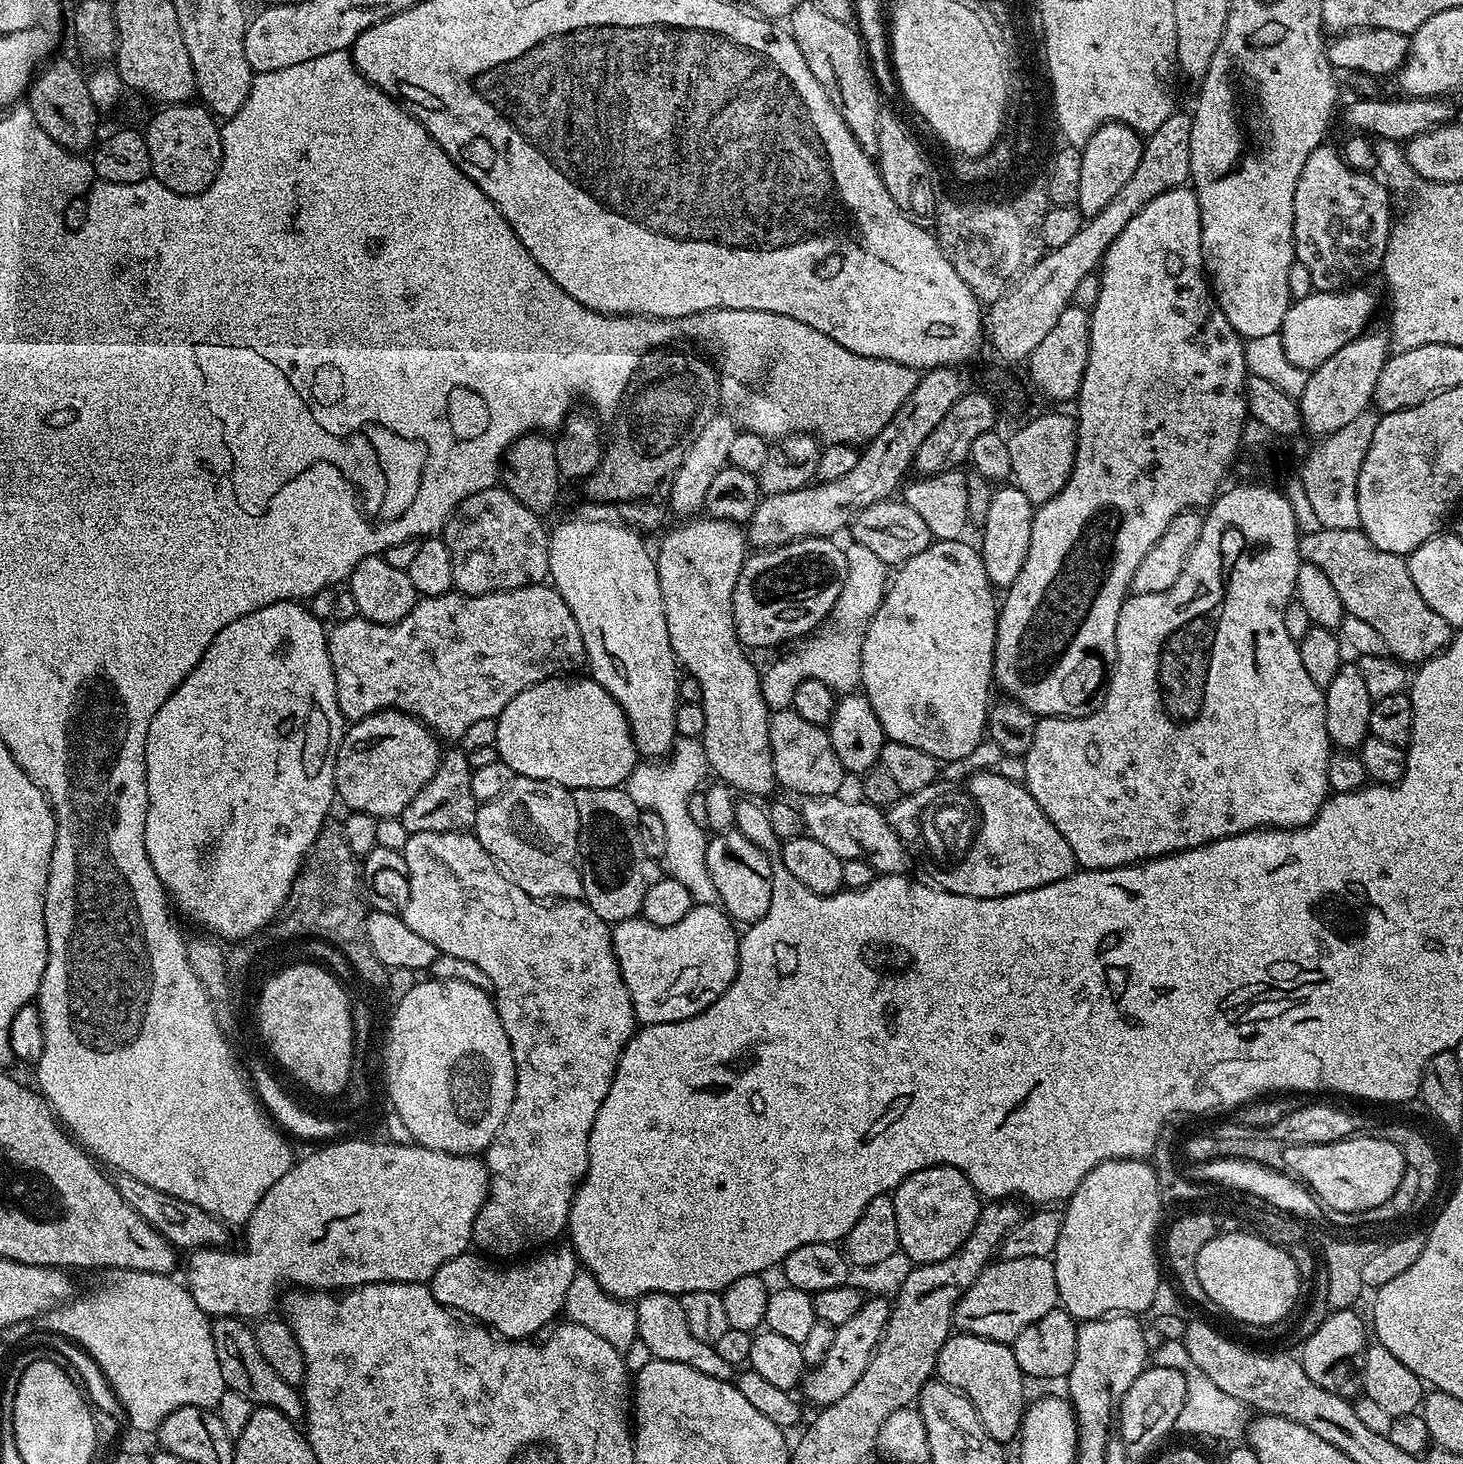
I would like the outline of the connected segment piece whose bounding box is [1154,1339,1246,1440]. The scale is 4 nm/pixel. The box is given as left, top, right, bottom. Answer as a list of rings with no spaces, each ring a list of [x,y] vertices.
[[[1161,1339],[1154,1348],[1154,1364],[1157,1368],[1173,1368],[1186,1378],[1186,1402],[1182,1402],[1182,1414],[1178,1414],[1175,1431],[1185,1432],[1188,1436],[1209,1436],[1212,1440],[1236,1440],[1245,1435],[1246,1420],[1240,1417],[1240,1401],[1230,1398],[1230,1394],[1218,1390],[1190,1360],[1183,1340],[1166,1341]]]

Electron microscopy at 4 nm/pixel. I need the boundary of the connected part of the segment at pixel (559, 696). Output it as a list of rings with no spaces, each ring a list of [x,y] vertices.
[[[568,674],[551,676],[538,681],[517,697],[496,717],[496,743],[499,760],[506,762],[516,776],[545,780],[569,790],[577,788],[619,788],[638,763],[636,744],[626,714],[618,702],[597,680],[571,680]]]

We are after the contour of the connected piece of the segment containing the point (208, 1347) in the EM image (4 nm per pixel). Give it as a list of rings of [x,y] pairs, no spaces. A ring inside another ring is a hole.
[[[128,1268],[108,1270],[103,1276],[100,1288],[94,1289],[89,1296],[77,1295],[71,1302],[45,1312],[43,1327],[65,1336],[88,1352],[109,1380],[121,1403],[123,1415],[140,1432],[155,1433],[171,1412],[186,1406],[215,1409],[226,1389],[214,1350],[212,1320],[200,1309],[198,1302],[194,1302],[187,1287],[181,1281],[179,1284],[172,1280],[176,1278],[171,1275],[132,1272]]]

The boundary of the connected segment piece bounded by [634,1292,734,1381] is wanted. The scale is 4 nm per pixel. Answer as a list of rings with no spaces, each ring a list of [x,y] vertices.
[[[651,1292],[641,1296],[634,1304],[636,1310],[636,1335],[639,1343],[644,1343],[647,1355],[654,1360],[666,1362],[682,1362],[682,1366],[690,1366],[690,1370],[698,1370],[698,1374],[710,1374],[710,1378],[731,1381],[734,1376],[733,1365],[727,1364],[714,1344],[698,1342],[694,1334],[690,1334],[690,1326],[686,1326],[686,1313],[682,1311],[680,1296],[670,1292]]]

